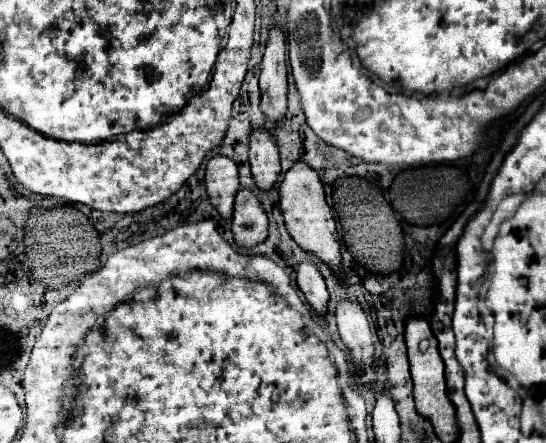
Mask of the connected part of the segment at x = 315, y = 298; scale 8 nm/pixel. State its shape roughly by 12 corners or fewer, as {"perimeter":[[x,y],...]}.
{"perimeter":[[313,262],[297,266],[297,286],[317,314],[327,312],[329,292]]}

